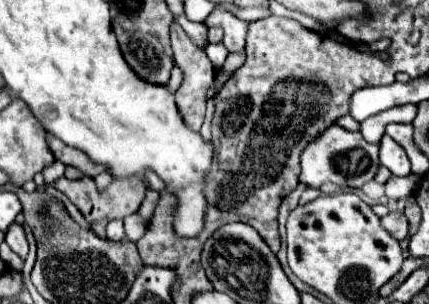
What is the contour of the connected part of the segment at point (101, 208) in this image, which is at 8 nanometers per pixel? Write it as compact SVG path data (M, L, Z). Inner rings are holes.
M83 176L78 181L70 181L66 177L60 177L54 181L54 187L60 189L64 195L68 195L68 199L82 211L82 215L86 217L86 221L90 223L92 231L96 231L100 237L104 237L104 227L108 221L116 219L116 217L126 217L130 213L136 213L142 199L144 199L144 181L140 177L124 177L124 179L112 179L112 183L104 189L98 191L96 183L92 177Z

